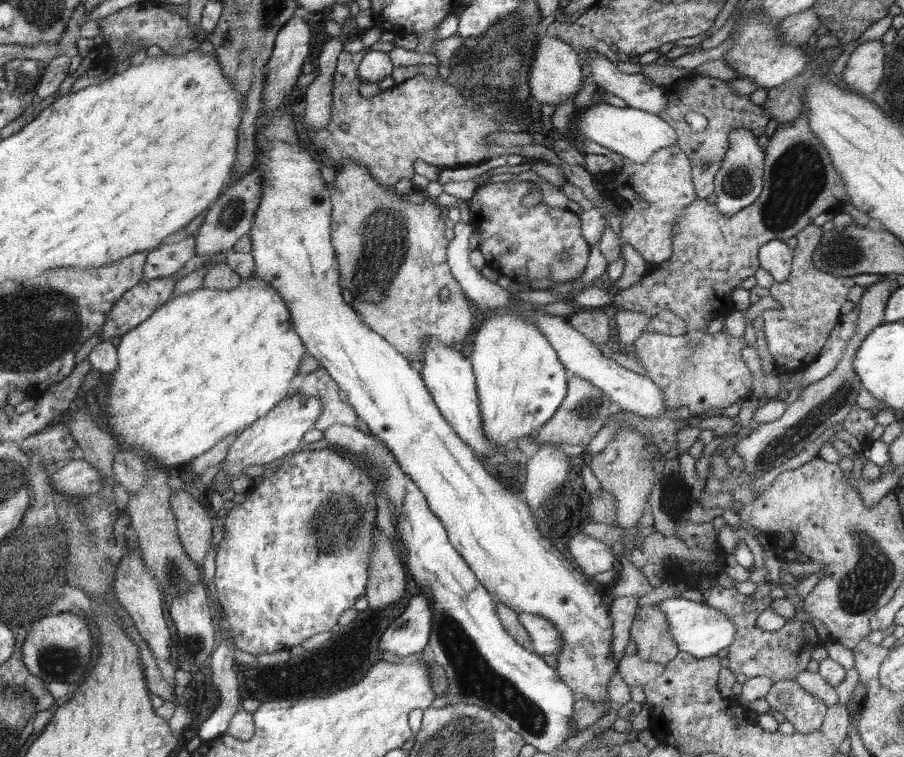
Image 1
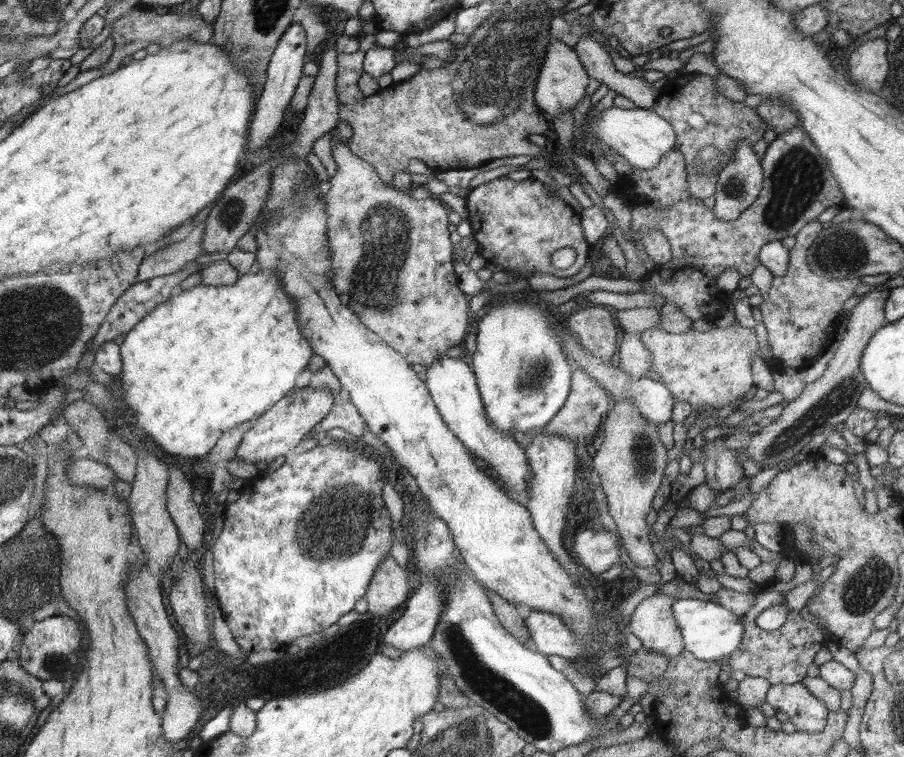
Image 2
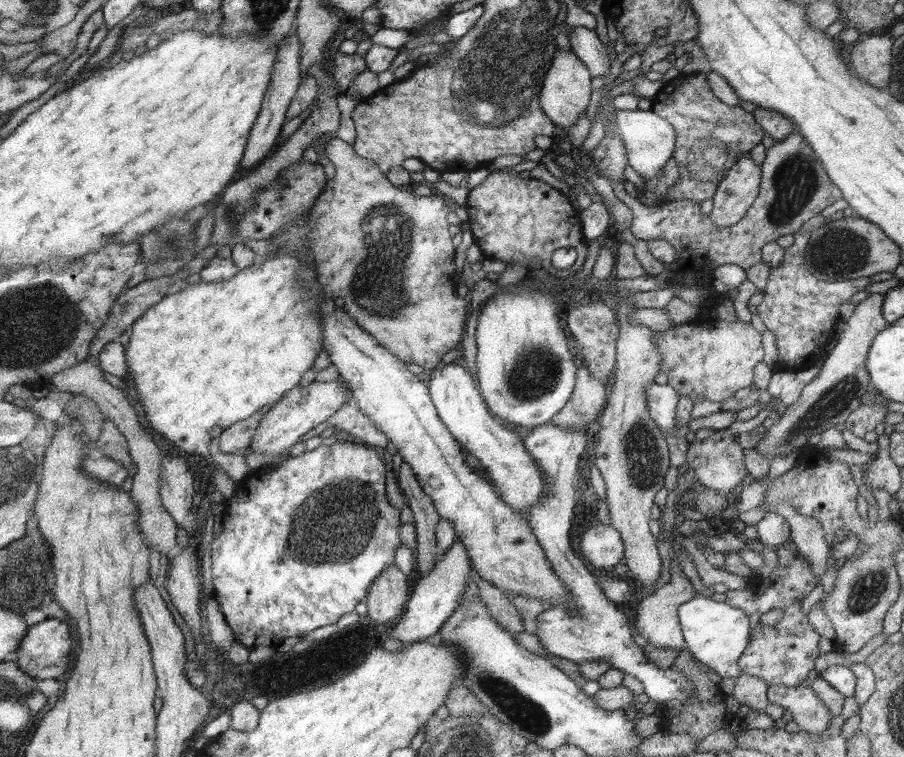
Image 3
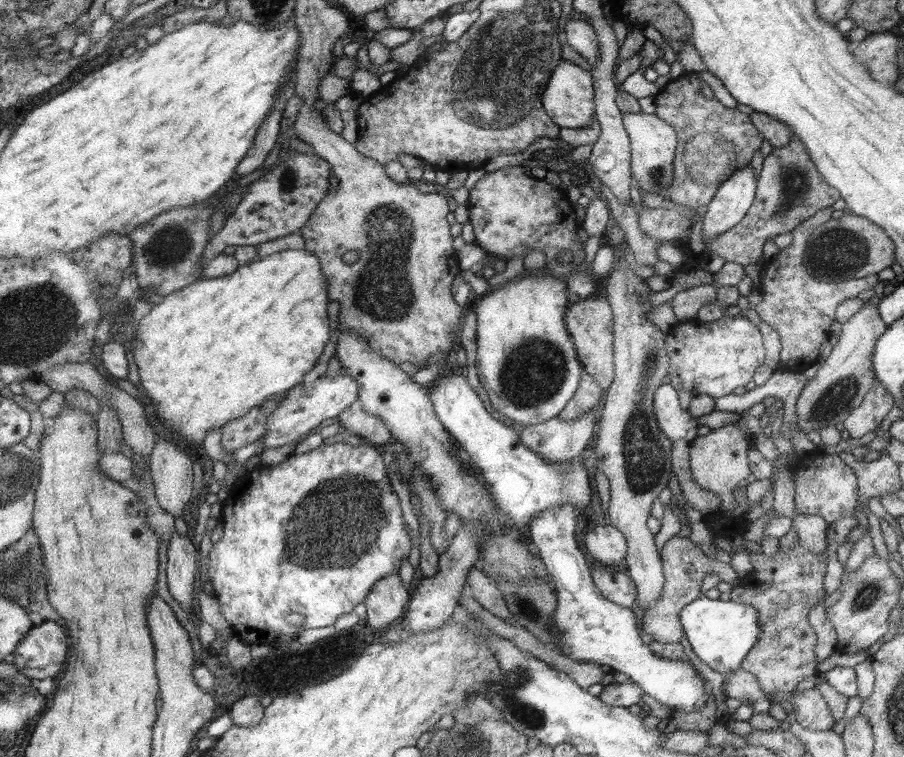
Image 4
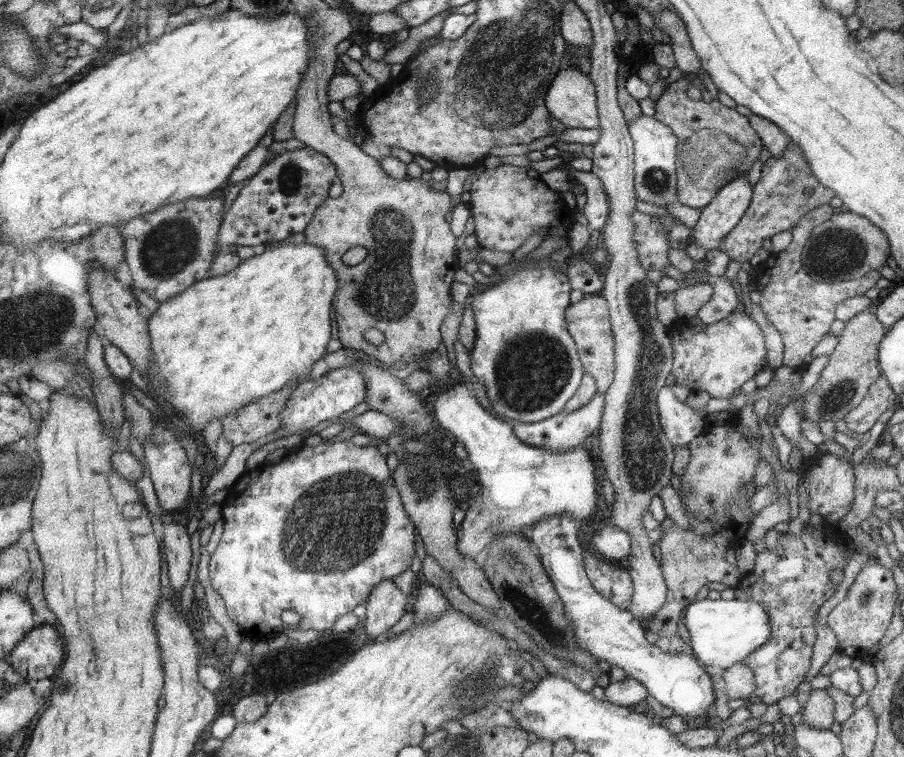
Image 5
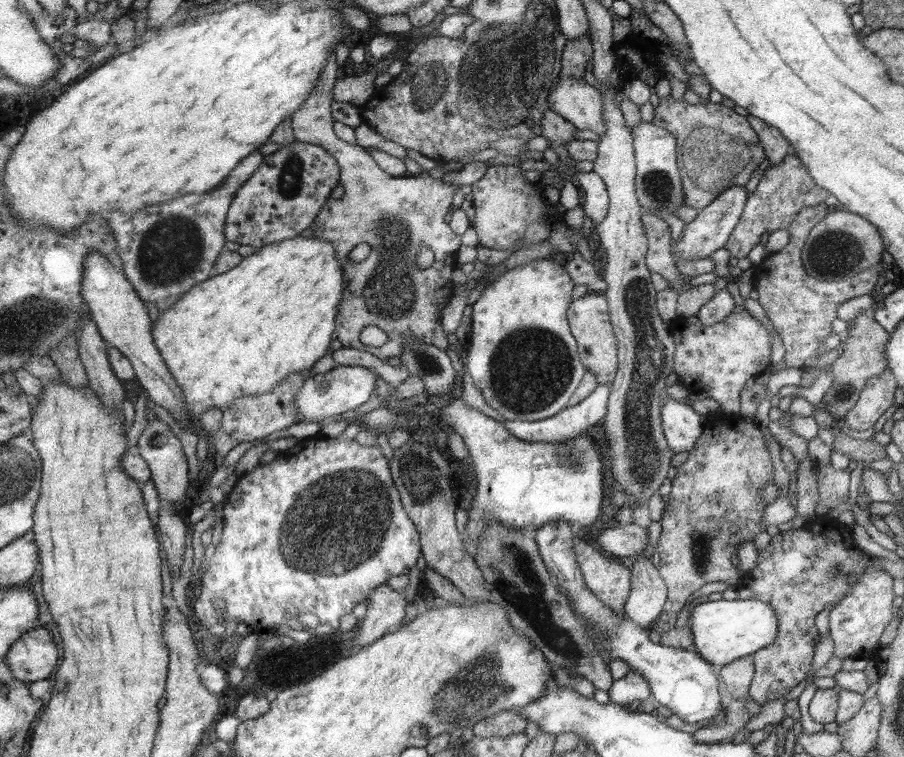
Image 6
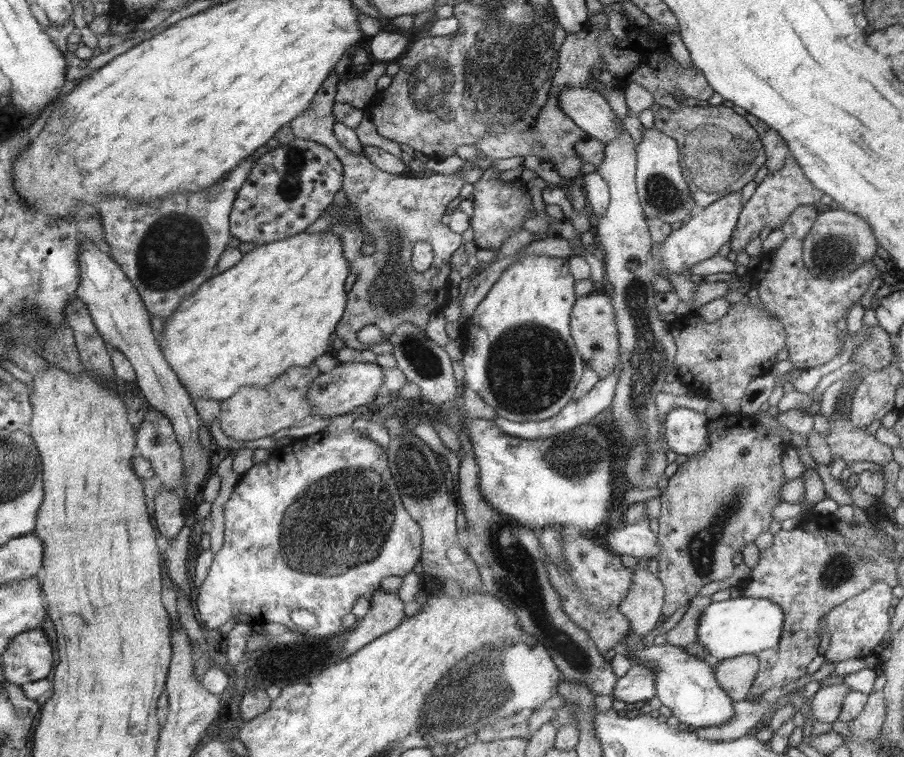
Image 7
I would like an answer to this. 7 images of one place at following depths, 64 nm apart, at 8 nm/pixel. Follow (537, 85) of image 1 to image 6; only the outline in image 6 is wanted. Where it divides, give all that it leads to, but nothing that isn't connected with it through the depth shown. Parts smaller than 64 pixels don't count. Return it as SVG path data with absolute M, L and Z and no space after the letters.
M564 78L550 95L552 110L580 130L592 130L598 136L606 134L603 94L583 78Z

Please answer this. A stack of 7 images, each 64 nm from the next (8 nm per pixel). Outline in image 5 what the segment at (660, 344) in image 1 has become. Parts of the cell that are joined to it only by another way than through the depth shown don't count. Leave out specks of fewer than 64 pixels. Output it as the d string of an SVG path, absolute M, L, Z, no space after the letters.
M744 311L733 312L718 324L706 325L700 320L683 315L669 328L674 345L674 367L671 374L676 377L676 385L690 389L692 393L702 390L711 397L732 398L734 392L740 389L745 382L755 378L756 374L767 367L767 354L764 334L758 324Z

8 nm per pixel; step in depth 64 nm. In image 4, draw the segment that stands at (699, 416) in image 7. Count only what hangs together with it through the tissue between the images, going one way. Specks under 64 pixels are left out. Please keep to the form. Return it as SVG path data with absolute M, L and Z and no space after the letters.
M664 384L655 392L656 420L669 440L690 442L698 436L700 423L688 409L680 406L676 391L670 384Z

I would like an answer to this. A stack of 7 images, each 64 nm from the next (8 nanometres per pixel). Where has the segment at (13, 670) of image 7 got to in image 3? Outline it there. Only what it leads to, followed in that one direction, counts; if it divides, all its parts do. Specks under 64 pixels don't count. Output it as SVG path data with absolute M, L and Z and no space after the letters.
M48 618L48 620L40 621L40 624L29 627L27 635L24 636L13 659L28 676L35 677L37 680L48 678L60 680L60 676L64 676L68 672L66 668L70 668L74 662L72 656L68 654L72 650L72 646L74 646L74 638L70 634L68 621Z

